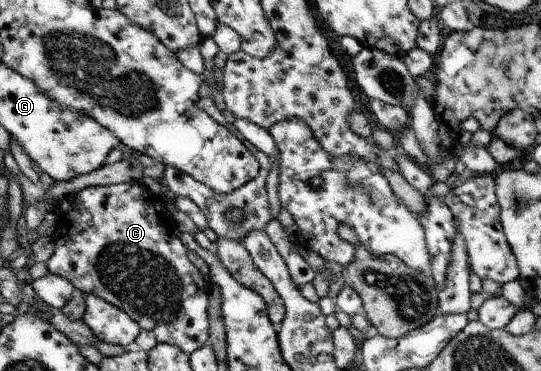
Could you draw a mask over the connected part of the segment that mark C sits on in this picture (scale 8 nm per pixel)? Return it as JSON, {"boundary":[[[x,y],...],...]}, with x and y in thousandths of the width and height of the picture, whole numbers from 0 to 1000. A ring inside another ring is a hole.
{"boundary":[[[257,491],[179,499],[116,528],[102,571],[107,582],[100,631],[104,666],[87,704],[92,736],[122,749],[161,795],[181,798],[227,833],[264,887],[283,892],[294,925],[329,933],[348,954],[383,930],[383,760],[351,701],[316,561],[298,523],[279,518]]]}

